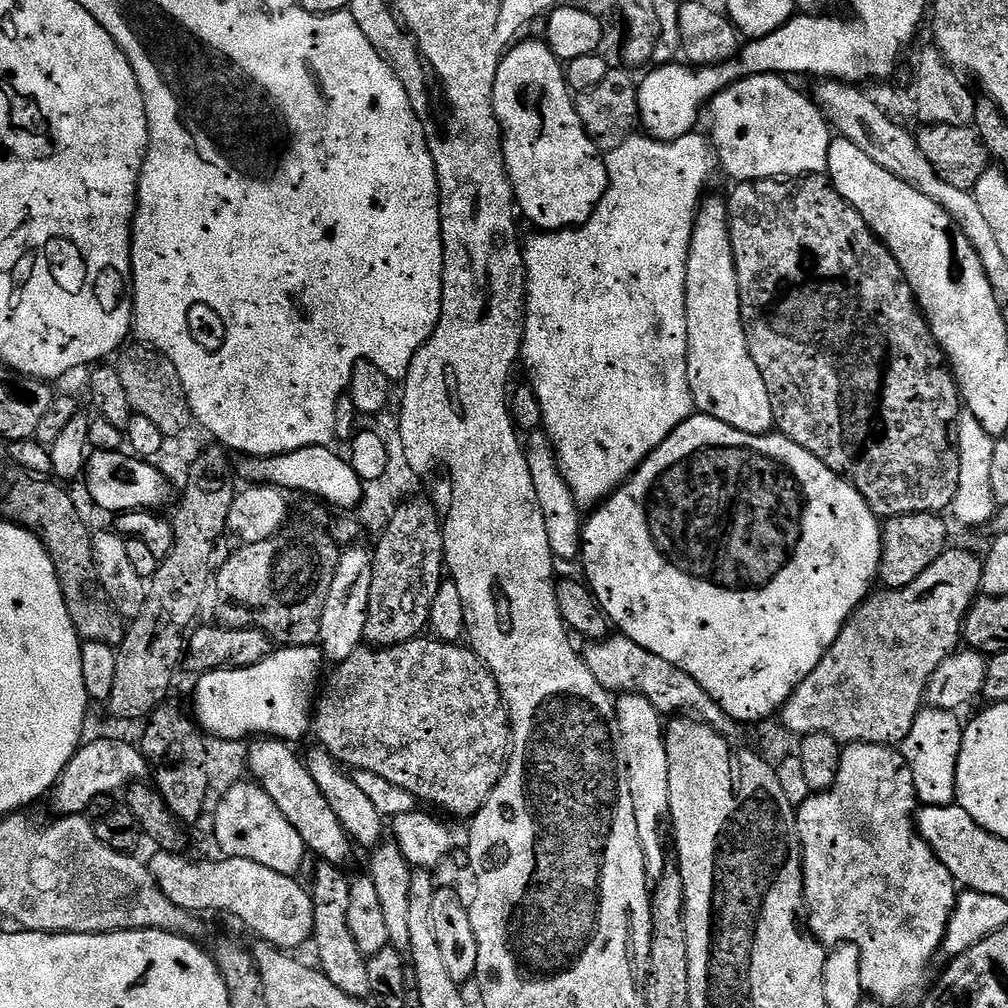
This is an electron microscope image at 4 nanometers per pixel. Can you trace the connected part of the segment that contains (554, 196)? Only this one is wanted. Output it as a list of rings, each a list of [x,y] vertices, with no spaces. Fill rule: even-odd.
[[[543,39],[523,40],[513,43],[500,60],[498,74],[494,78],[494,114],[500,123],[500,134],[504,137],[504,161],[506,162],[508,177],[512,183],[512,193],[516,195],[519,215],[523,219],[525,216],[536,227],[533,229],[539,230],[541,233],[563,232],[566,228],[575,228],[586,223],[592,217],[594,210],[600,205],[608,189],[608,166],[601,149],[597,148],[596,143],[588,137],[588,131],[582,126],[582,118],[578,118],[576,101],[564,77],[565,65],[552,53],[552,49]]]

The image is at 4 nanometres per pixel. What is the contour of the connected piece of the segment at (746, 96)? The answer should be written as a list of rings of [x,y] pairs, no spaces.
[[[779,74],[771,76],[748,76],[745,80],[740,80],[736,84],[723,88],[717,96],[713,96],[710,101],[712,108],[712,132],[710,131],[710,140],[716,150],[718,164],[721,169],[724,168],[733,176],[733,181],[747,182],[749,180],[771,180],[773,178],[795,178],[797,176],[811,176],[813,174],[824,174],[828,170],[828,151],[834,139],[833,129],[824,118],[824,113],[816,107],[811,99],[808,100],[796,88],[791,88],[789,81]]]

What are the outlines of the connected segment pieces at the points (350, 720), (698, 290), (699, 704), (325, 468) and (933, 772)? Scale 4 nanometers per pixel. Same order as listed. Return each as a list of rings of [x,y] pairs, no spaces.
[[[439,638],[424,639],[408,640],[405,644],[394,645],[393,648],[361,646],[357,652],[350,654],[350,658],[339,661],[333,667],[336,669],[333,670],[328,685],[326,685],[327,680],[323,685],[314,708],[314,736],[316,732],[317,738],[320,739],[317,740],[319,747],[324,748],[336,761],[343,762],[349,769],[382,774],[382,778],[394,782],[394,786],[402,786],[402,790],[410,790],[410,794],[414,794],[417,801],[424,803],[425,800],[426,803],[433,804],[433,806],[428,805],[433,809],[441,808],[452,816],[471,818],[484,805],[486,798],[490,798],[494,786],[498,786],[498,782],[504,777],[504,767],[508,765],[512,739],[512,729],[508,723],[508,708],[504,705],[498,682],[471,648],[456,642],[445,642]]]
[[[705,199],[696,213],[686,270],[686,326],[688,377],[695,411],[746,434],[769,435],[774,428],[770,394],[766,394],[766,382],[750,358],[742,326],[738,270],[728,229],[728,206],[723,199]]]
[[[612,634],[607,640],[597,640],[587,647],[582,652],[586,666],[608,693],[637,692],[639,696],[645,696],[661,714],[687,714],[704,721],[714,731],[725,734],[731,733],[731,728],[734,728],[732,719],[720,709],[714,698],[710,698],[710,694],[706,694],[706,690],[702,690],[702,686],[698,686],[698,682],[694,682],[694,678],[690,678],[690,674],[666,662],[666,658],[658,658],[658,654],[638,646],[630,638]]]
[[[329,445],[303,447],[302,450],[283,452],[268,457],[243,457],[237,463],[237,475],[250,484],[267,484],[286,492],[300,490],[316,496],[338,508],[353,511],[363,498],[364,482],[344,457],[338,456]]]
[[[925,706],[914,718],[914,726],[910,726],[910,734],[906,734],[902,751],[904,761],[910,766],[914,774],[914,790],[917,801],[921,805],[946,806],[956,803],[956,771],[958,770],[958,754],[962,750],[962,738],[964,737],[964,724],[955,711]]]

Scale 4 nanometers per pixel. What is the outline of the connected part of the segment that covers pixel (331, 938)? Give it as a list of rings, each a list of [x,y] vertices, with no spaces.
[[[317,863],[316,873],[312,876],[310,891],[312,905],[314,906],[314,930],[311,943],[316,944],[316,956],[321,972],[338,986],[346,994],[350,994],[359,1000],[372,996],[370,986],[370,970],[368,969],[368,957],[358,950],[358,944],[354,942],[354,934],[350,934],[350,922],[346,920],[350,911],[350,886],[352,880],[344,873],[343,867]]]

